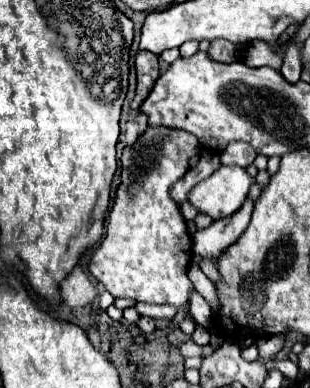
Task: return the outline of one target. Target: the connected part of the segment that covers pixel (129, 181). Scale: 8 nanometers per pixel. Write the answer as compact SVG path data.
M147 128L145 134L139 136L139 140L133 146L125 148L121 156L121 186L117 190L113 210L107 218L105 236L97 244L95 254L89 262L89 272L115 298L133 298L137 302L141 300L153 304L173 304L177 308L187 304L189 294L193 290L193 284L187 278L187 266L191 260L191 238L179 206L169 196L169 188L189 170L189 158L197 152L199 142L193 134L171 128Z

